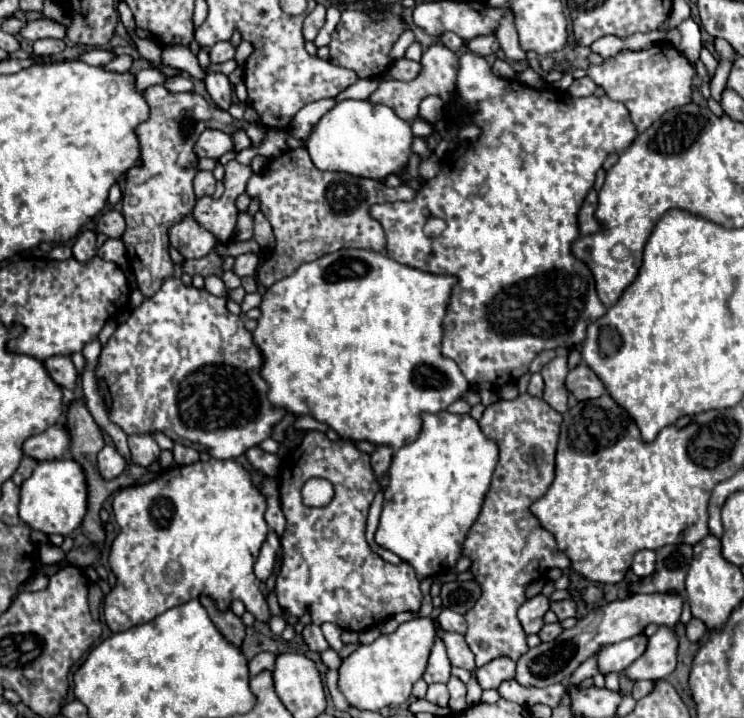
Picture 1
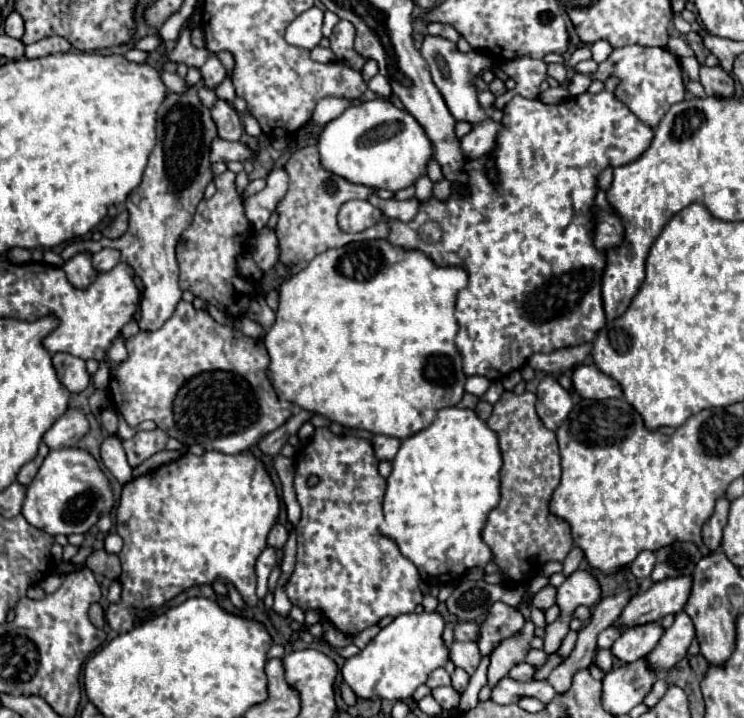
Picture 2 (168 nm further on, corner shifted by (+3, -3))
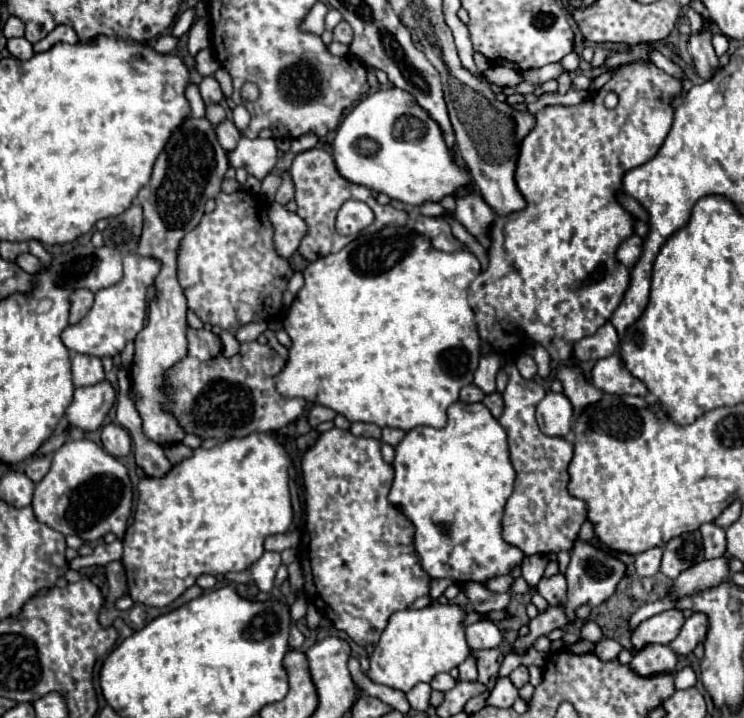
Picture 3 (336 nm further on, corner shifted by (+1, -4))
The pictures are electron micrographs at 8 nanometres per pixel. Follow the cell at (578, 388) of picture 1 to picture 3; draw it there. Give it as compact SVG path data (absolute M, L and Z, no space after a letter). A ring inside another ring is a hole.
M618 354L602 358L596 362L596 366L590 372L592 386L602 390L604 394L636 394L636 396L646 396L646 386L634 378L624 366Z

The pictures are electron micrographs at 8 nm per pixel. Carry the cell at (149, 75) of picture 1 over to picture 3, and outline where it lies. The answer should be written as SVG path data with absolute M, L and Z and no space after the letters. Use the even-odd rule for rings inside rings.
M198 18L194 22L194 26L190 28L190 34L188 34L188 54L190 56L196 56L202 48L208 48L210 46L210 26L208 26L208 18Z

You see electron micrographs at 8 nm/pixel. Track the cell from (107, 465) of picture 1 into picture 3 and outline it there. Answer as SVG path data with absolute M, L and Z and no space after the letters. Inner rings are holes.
M108 424L104 426L102 430L102 446L108 454L112 454L114 458L122 458L130 452L130 446L132 446L132 440L128 436L128 432L122 428L122 426L114 426L114 424Z

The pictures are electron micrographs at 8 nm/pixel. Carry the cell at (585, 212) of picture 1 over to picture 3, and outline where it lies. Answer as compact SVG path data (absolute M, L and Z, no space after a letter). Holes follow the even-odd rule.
M632 234L630 238L626 238L618 250L616 250L616 258L626 266L626 268L632 268L640 256L640 250L642 250L642 238Z

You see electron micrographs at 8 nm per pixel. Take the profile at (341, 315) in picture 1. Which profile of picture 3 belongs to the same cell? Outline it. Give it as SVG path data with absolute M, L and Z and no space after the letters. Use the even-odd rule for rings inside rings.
M382 228L372 236L356 238L336 254L318 258L304 270L304 286L298 290L284 320L284 330L288 332L292 346L288 348L286 366L274 378L278 392L286 398L296 396L304 398L306 402L332 408L336 414L342 414L350 422L370 422L380 428L400 428L404 432L416 426L444 428L448 406L458 400L458 394L464 386L472 384L480 360L480 338L474 326L472 308L468 306L468 286L476 278L476 270L480 270L480 262L476 256L472 256L470 250L460 250L454 254L434 250L426 238L416 236L410 228Z

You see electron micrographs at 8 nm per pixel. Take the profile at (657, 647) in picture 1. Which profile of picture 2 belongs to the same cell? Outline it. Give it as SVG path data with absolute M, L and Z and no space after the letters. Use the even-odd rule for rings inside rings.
M680 611L676 615L674 625L666 629L664 637L658 641L658 645L648 655L650 665L658 673L672 669L688 653L688 647L690 647L694 635L696 635L696 631L694 631L692 619L684 611Z

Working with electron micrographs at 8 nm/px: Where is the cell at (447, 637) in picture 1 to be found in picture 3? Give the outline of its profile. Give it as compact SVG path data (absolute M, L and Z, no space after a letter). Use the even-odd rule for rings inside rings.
M494 648L494 650L478 650L478 652L470 652L470 656L476 660L476 666L478 666L478 682L486 684L490 676L494 676L500 668L500 662L504 658L502 650Z

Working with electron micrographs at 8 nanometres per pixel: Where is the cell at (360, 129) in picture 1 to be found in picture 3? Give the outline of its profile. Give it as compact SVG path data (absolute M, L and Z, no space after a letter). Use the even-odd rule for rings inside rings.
M398 88L366 96L344 116L332 142L332 156L346 180L384 192L404 204L420 206L428 200L438 202L446 194L468 192L468 172L452 162L438 124L408 92Z

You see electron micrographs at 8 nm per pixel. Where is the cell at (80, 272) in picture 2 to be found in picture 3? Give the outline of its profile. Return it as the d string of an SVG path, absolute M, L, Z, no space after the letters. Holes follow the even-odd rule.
M80 288L80 290L74 290L70 294L70 324L76 324L92 306L94 302L94 294L86 288Z

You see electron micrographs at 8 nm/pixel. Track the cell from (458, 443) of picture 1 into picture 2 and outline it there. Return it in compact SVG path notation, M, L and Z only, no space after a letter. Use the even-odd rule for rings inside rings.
M444 407L436 413L430 427L402 441L392 459L392 473L382 501L384 521L380 531L398 543L402 555L416 565L424 583L438 585L450 581L452 577L464 575L472 567L484 567L494 559L490 547L482 541L482 529L488 513L500 501L500 469L502 453L498 435L472 409Z

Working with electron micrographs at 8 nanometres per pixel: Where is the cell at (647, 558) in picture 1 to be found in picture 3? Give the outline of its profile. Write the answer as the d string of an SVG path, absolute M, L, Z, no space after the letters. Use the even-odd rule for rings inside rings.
M650 548L636 556L636 572L640 576L654 576L660 570L662 548Z

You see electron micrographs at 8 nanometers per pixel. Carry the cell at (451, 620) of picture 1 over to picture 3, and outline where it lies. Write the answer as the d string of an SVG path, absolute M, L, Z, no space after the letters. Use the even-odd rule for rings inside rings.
M480 620L466 628L466 642L472 650L478 648L498 648L504 640L504 634L492 620Z

